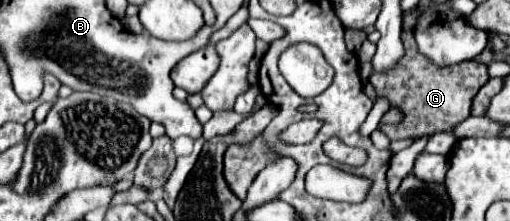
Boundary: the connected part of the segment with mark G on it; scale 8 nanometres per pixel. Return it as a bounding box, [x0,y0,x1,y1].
[370,33,488,139]

